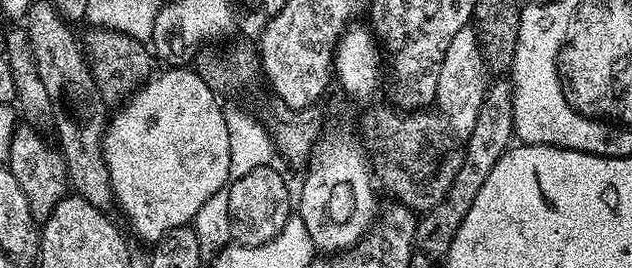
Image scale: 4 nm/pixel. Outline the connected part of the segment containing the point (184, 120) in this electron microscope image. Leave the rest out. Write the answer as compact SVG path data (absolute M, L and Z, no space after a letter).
M167 67L164 73L156 72L147 78L147 82L140 89L136 89L130 99L124 100L110 114L107 122L107 129L103 133L103 158L109 171L111 180L111 192L114 200L117 202L117 209L127 216L127 221L131 224L131 229L143 241L154 243L162 239L169 231L173 231L182 225L191 225L194 217L201 210L201 205L205 203L211 195L228 184L229 181L229 134L223 115L224 106L219 106L220 98L217 96L214 88L199 73L187 69L191 67Z

